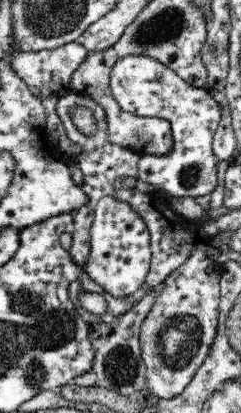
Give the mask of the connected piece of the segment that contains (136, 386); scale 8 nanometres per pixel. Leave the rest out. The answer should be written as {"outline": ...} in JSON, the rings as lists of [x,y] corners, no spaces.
{"outline":[[[159,287],[150,290],[130,311],[116,317],[112,323],[97,322],[90,325],[90,341],[94,348],[94,361],[89,373],[74,377],[73,384],[79,387],[102,387],[120,395],[134,397],[147,386],[147,367],[141,358],[139,333],[142,322],[150,314]]]}

